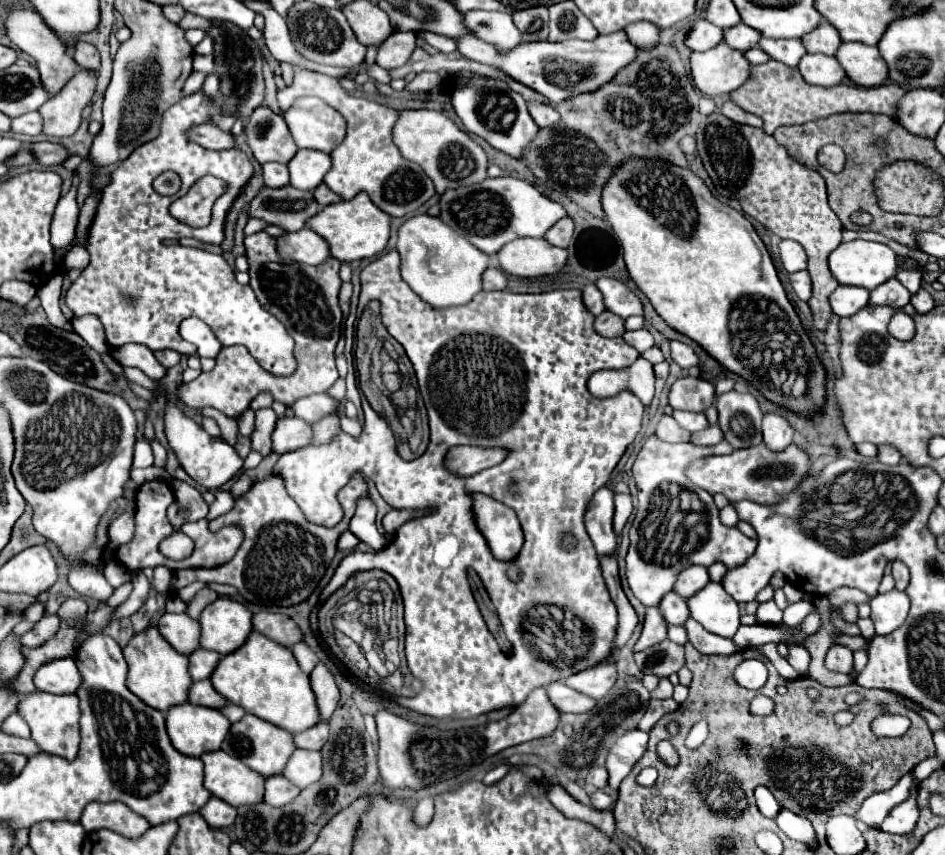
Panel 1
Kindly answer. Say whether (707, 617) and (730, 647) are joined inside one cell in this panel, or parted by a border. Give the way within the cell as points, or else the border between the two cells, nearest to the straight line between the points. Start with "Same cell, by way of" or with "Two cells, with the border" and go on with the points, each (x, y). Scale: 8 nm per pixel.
Two cells, with the border (690, 618), (694, 618), (706, 631), (710, 631), (714, 635), (732, 638)

